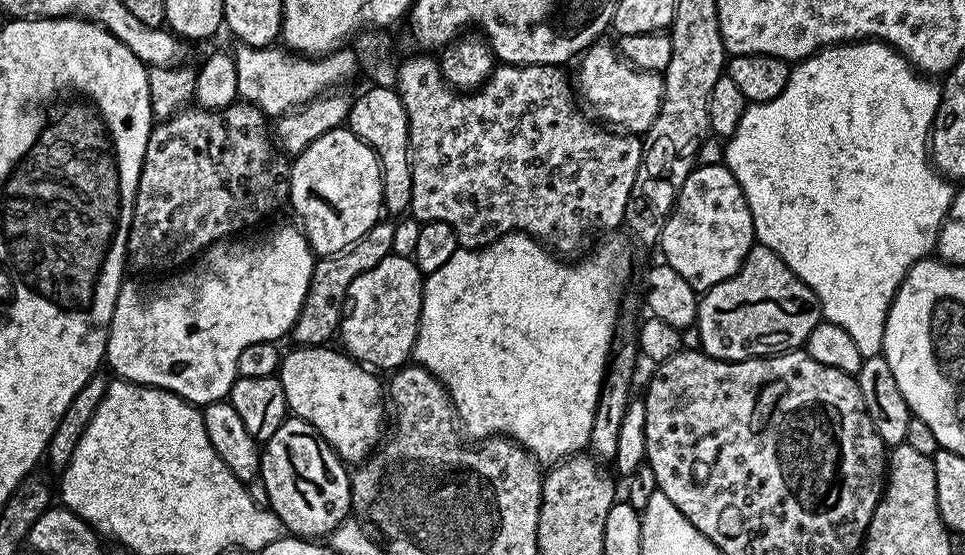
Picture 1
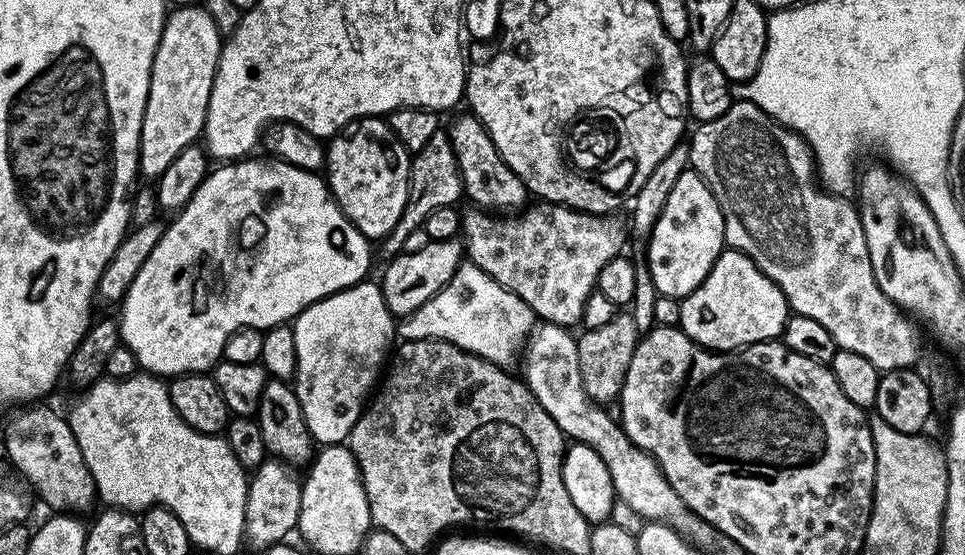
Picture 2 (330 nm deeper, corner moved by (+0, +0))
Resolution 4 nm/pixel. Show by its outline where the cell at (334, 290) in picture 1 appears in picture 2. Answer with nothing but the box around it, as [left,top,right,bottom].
[378,131,464,258]

